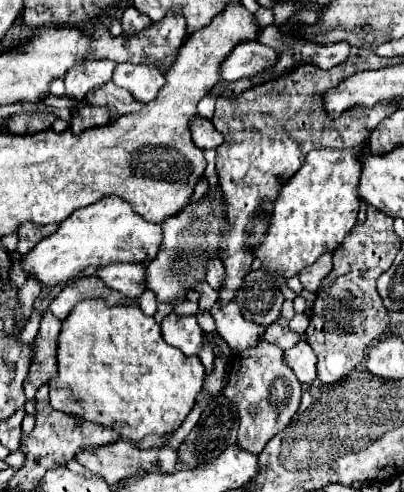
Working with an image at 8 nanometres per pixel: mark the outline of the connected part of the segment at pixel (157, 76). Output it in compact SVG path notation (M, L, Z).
M118 64L114 68L112 82L130 90L138 102L146 104L158 96L158 92L166 84L166 78L160 70L148 64Z

